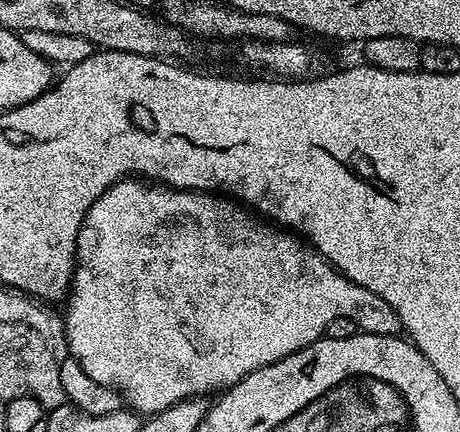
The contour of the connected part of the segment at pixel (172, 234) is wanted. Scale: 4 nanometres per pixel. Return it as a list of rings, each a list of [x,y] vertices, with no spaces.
[[[123,178],[117,180],[108,190],[104,190],[104,194],[100,194],[86,211],[82,228],[78,231],[74,274],[70,281],[68,299],[64,304],[69,355],[76,362],[80,362],[80,366],[84,366],[84,374],[100,382],[100,386],[115,388],[133,411],[139,414],[153,414],[168,410],[182,400],[205,397],[205,392],[221,393],[233,384],[241,382],[248,374],[272,362],[280,362],[280,358],[291,356],[293,352],[302,351],[308,345],[323,339],[328,322],[333,322],[336,318],[352,318],[359,330],[371,336],[398,336],[403,331],[394,308],[388,306],[388,302],[384,302],[380,294],[372,294],[372,290],[352,282],[344,273],[337,272],[319,252],[295,233],[275,226],[257,215],[254,217],[249,214],[254,215],[241,203],[225,195],[179,190],[161,182],[147,182],[142,178]]]

